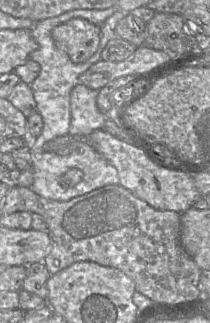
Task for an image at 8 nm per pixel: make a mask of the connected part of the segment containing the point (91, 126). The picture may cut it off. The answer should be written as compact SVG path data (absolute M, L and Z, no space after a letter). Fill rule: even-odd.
M80 83L72 89L69 135L88 137L95 130L104 128L107 115L97 107L98 91Z

